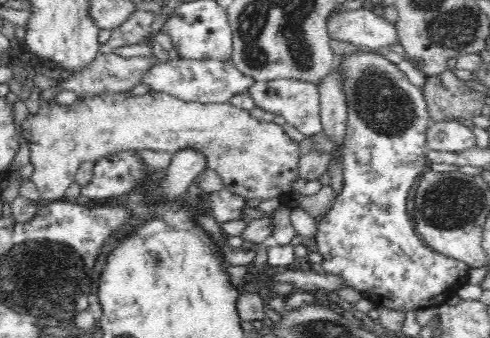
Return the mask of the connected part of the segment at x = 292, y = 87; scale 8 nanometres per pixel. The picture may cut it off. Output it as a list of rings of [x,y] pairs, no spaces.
[[[280,78],[268,82],[256,80],[249,93],[254,100],[256,112],[264,110],[275,115],[281,115],[286,119],[285,122],[292,124],[304,136],[313,137],[318,132],[323,131],[319,85],[293,78]]]

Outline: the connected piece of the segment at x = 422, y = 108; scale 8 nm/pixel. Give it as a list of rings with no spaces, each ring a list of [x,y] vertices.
[[[363,49],[342,55],[339,74],[348,103],[346,136],[341,150],[343,188],[328,214],[318,221],[315,238],[323,262],[317,268],[324,273],[340,275],[346,287],[358,290],[381,308],[403,313],[438,308],[457,296],[457,290],[468,282],[470,265],[431,249],[416,232],[408,215],[406,196],[414,186],[414,179],[428,169],[426,132],[432,120],[423,89],[410,83],[398,65],[385,55],[377,54],[376,50]]]

